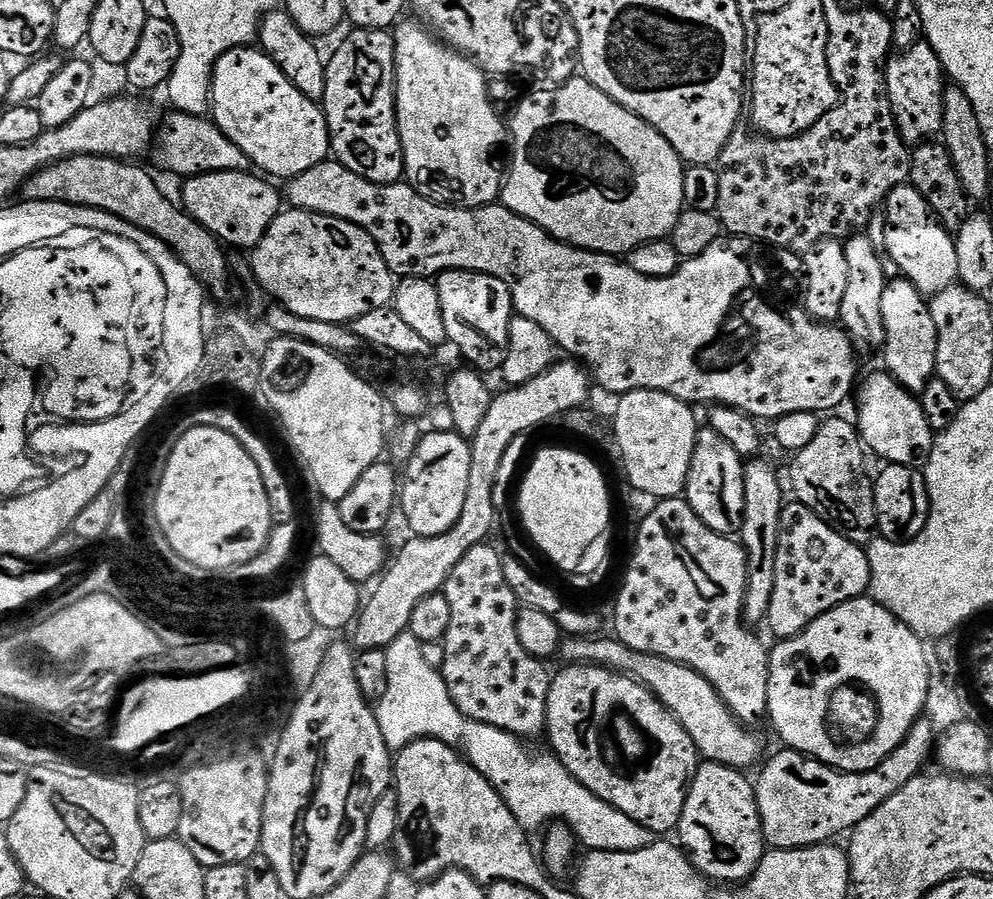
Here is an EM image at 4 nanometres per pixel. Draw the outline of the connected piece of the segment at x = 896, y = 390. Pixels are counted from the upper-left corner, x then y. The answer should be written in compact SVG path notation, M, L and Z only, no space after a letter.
M879 370L859 389L860 401L856 404L854 423L864 442L865 449L881 456L888 464L920 466L927 461L934 433L919 399L907 392L887 371Z

